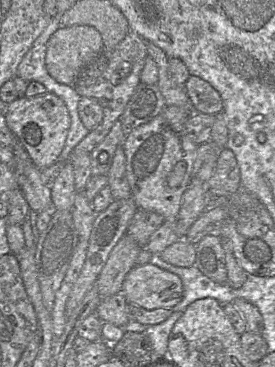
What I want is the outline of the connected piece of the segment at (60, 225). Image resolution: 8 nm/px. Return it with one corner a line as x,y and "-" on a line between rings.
56,210
46,229
39,234
35,251
35,266
43,304
50,312
54,307
56,293
64,281
78,242
79,235
73,222
71,210

